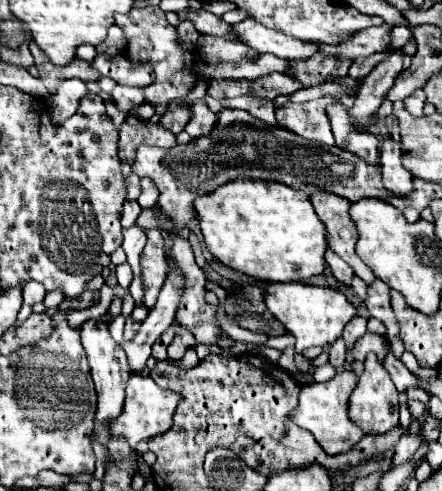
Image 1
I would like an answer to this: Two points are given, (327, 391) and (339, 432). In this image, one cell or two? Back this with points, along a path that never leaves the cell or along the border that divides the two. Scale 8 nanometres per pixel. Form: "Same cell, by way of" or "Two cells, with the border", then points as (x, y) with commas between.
Same cell, by way of (331, 412)

